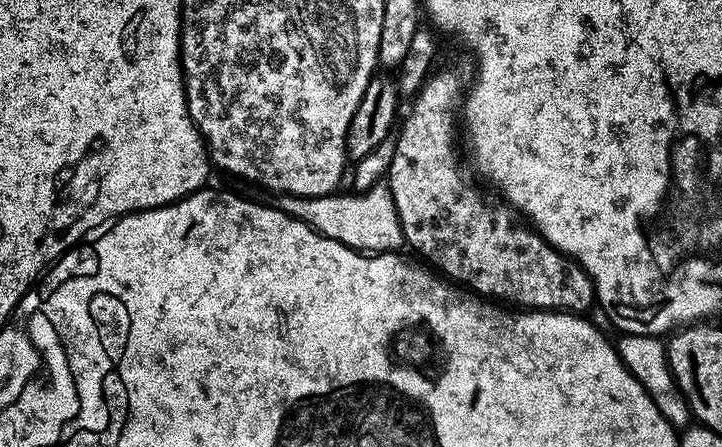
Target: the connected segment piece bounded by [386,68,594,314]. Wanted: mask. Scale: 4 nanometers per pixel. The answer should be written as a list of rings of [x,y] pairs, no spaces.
[[[454,69],[433,71],[411,101],[413,104],[408,117],[399,121],[395,133],[394,158],[386,173],[386,183],[398,210],[405,245],[409,249],[412,247],[422,259],[429,260],[424,262],[437,273],[481,297],[507,302],[512,306],[521,304],[524,307],[521,309],[524,310],[587,313],[587,308],[594,304],[594,289],[586,270],[582,270],[582,266],[570,257],[561,256],[555,248],[550,247],[536,233],[535,228],[518,218],[511,207],[502,202],[495,204],[494,201],[487,200],[472,185],[473,177],[464,173],[464,168],[460,165],[460,152],[456,149],[456,124],[458,128],[458,113],[465,95],[466,80],[464,84],[463,78]]]

